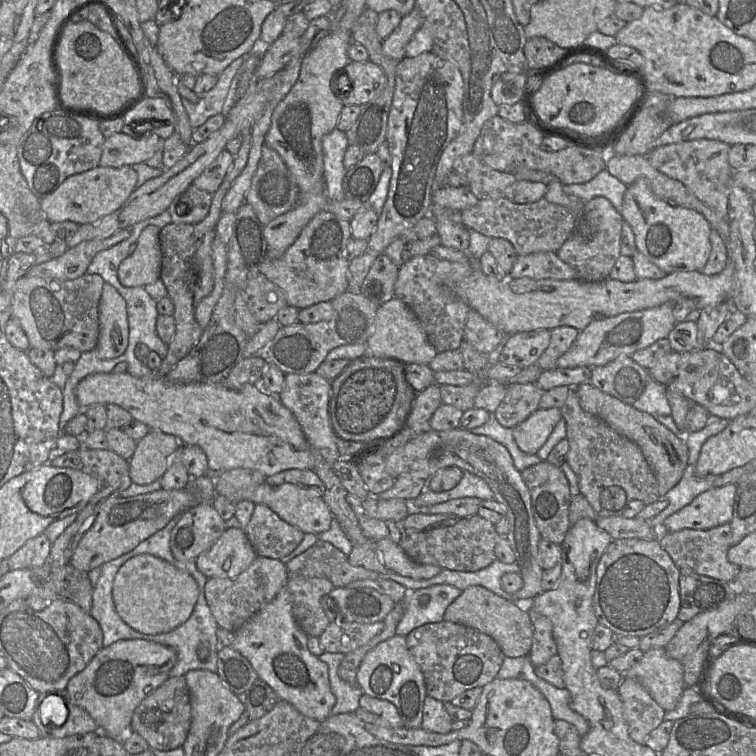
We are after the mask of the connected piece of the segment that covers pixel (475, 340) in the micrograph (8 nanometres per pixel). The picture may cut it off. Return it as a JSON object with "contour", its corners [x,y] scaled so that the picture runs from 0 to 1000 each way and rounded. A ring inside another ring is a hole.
{"contour":[[[622,409],[614,434],[614,450],[636,467],[648,467],[668,448],[665,438]]]}

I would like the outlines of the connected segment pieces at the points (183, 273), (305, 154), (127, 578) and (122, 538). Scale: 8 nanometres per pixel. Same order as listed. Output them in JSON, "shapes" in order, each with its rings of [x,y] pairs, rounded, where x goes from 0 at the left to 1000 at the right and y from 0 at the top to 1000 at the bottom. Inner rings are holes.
{"shapes":[[[[332,175],[321,179],[320,190],[302,224],[290,249],[280,258],[280,267],[274,286],[261,296],[230,295],[212,303],[210,319],[214,332],[212,370],[221,382],[221,389],[230,403],[231,443],[221,456],[221,471],[206,495],[220,499],[229,485],[261,456],[269,440],[258,421],[258,409],[265,398],[275,392],[283,380],[284,356],[282,349],[280,323],[287,312],[286,298],[294,284],[294,267],[312,234],[324,222],[332,196]]],[[[438,42],[426,50],[401,78],[396,102],[382,123],[368,138],[358,156],[351,192],[362,197],[376,213],[397,253],[394,270],[348,302],[354,339],[370,341],[390,320],[406,295],[422,280],[431,279],[463,292],[484,269],[455,263],[435,265],[430,257],[427,181],[442,172],[455,139],[439,120],[442,99],[463,82],[460,63],[467,57],[464,42]]],[[[184,733],[156,754],[148,778],[153,810],[177,833],[189,839],[220,837],[253,815],[262,791],[258,766],[221,742],[200,733]]],[[[262,631],[254,643],[251,648],[213,647],[169,659],[143,661],[132,673],[120,697],[103,717],[91,746],[111,757],[134,750],[138,745],[176,728],[188,716],[217,698],[231,683],[269,665],[280,667],[288,655],[282,631]]]]}

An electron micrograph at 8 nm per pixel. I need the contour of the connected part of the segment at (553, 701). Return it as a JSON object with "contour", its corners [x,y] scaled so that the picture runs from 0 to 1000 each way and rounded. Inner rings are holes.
{"contour":[[[700,866],[696,868],[688,896],[704,903],[720,919],[726,929],[733,952],[747,952],[757,958],[769,975],[778,970],[780,963],[778,954],[754,935],[754,915],[749,910],[735,910],[713,897],[706,889]]]}

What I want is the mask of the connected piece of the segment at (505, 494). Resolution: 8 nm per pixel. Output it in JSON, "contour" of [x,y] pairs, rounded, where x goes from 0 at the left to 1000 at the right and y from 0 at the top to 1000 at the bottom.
{"contour":[[[607,566],[591,570],[566,569],[552,575],[533,590],[522,594],[509,608],[511,623],[524,634],[541,626],[565,635],[578,622],[591,618],[606,618],[638,632],[652,651],[652,660],[668,673],[668,685],[673,698],[668,712],[672,716],[687,749],[692,776],[680,784],[677,796],[702,794],[717,780],[720,754],[713,746],[713,717],[716,708],[709,696],[700,647],[693,639],[671,594],[643,577],[624,574]]]}

